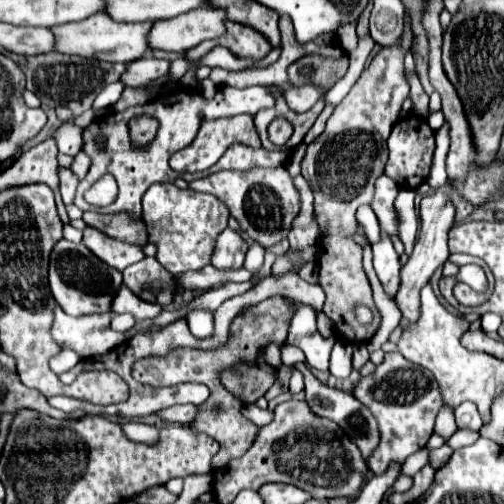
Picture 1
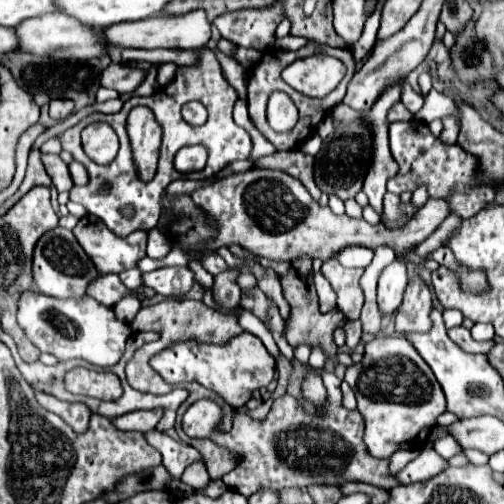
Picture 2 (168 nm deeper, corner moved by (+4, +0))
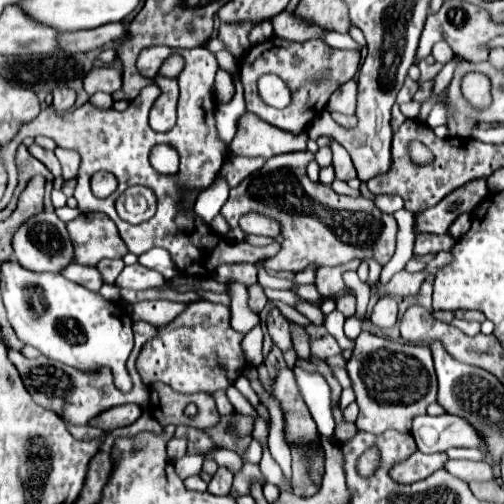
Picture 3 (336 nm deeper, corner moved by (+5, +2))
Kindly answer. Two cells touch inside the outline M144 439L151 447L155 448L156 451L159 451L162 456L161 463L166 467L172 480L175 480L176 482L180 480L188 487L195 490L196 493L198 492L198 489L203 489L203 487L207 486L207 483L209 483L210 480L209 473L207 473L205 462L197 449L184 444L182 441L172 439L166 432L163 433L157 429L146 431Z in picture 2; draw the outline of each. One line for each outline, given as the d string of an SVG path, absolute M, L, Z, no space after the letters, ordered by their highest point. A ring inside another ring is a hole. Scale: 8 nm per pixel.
M152 429L146 431L144 439L162 456L162 465L166 467L172 480L178 482L182 478L185 468L198 460L201 456L197 449L172 439L166 432Z
M201 457L187 466L185 472L182 473L182 478L180 478L182 483L191 487L196 493L198 489L203 489L203 487L207 486L209 480L209 473L207 473L205 462Z

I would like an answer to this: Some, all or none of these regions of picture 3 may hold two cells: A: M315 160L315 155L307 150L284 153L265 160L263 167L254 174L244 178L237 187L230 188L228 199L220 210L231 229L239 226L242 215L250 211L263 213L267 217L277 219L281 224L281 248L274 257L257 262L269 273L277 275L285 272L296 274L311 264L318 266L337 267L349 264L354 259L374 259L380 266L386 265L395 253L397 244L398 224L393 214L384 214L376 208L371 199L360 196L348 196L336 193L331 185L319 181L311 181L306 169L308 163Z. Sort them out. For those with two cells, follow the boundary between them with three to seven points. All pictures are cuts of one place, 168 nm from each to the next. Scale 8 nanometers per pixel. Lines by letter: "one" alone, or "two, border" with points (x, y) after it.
A: one

